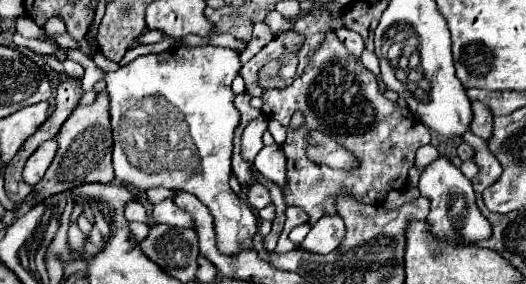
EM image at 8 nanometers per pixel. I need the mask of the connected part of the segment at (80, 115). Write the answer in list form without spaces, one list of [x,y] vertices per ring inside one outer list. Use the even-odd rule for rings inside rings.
[[[101,91],[97,93],[97,99],[91,105],[77,105],[69,119],[61,125],[57,133],[57,155],[53,163],[49,165],[43,179],[33,187],[33,193],[39,193],[31,197],[29,205],[39,203],[41,199],[69,191],[83,183],[111,183],[115,179],[113,167],[111,167],[111,151],[113,151],[113,139],[111,139],[111,117],[109,117],[109,93]]]

